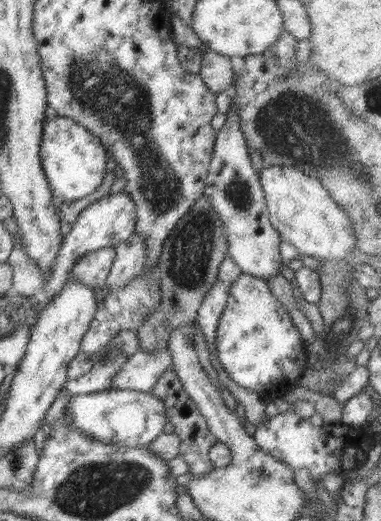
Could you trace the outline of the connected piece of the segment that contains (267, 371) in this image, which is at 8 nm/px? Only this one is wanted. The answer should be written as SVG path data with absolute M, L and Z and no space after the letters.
M242 273L229 288L229 297L222 311L216 329L216 349L218 359L239 386L254 391L265 403L279 399L298 386L299 378L307 370L307 359L310 350L295 327L295 323L285 307L269 289L265 279Z

